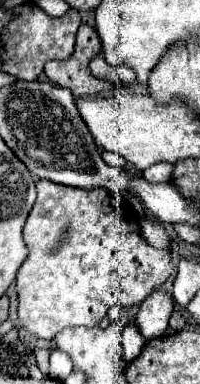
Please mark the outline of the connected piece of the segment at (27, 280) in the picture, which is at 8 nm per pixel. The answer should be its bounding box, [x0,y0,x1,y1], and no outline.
[16,179,172,339]

